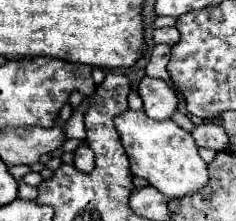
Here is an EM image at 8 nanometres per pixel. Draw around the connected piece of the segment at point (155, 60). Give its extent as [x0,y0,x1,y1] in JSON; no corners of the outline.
[146,44,172,82]

